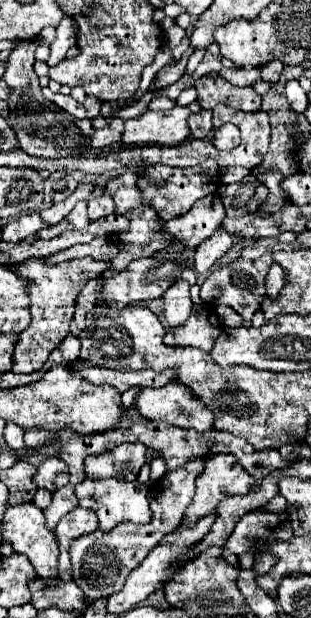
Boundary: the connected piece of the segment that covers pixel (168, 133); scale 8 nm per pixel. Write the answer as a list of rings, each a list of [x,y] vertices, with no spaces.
[[[175,105],[169,111],[147,111],[137,119],[127,119],[121,143],[127,147],[179,145],[191,135],[187,127],[189,115],[189,107]]]

